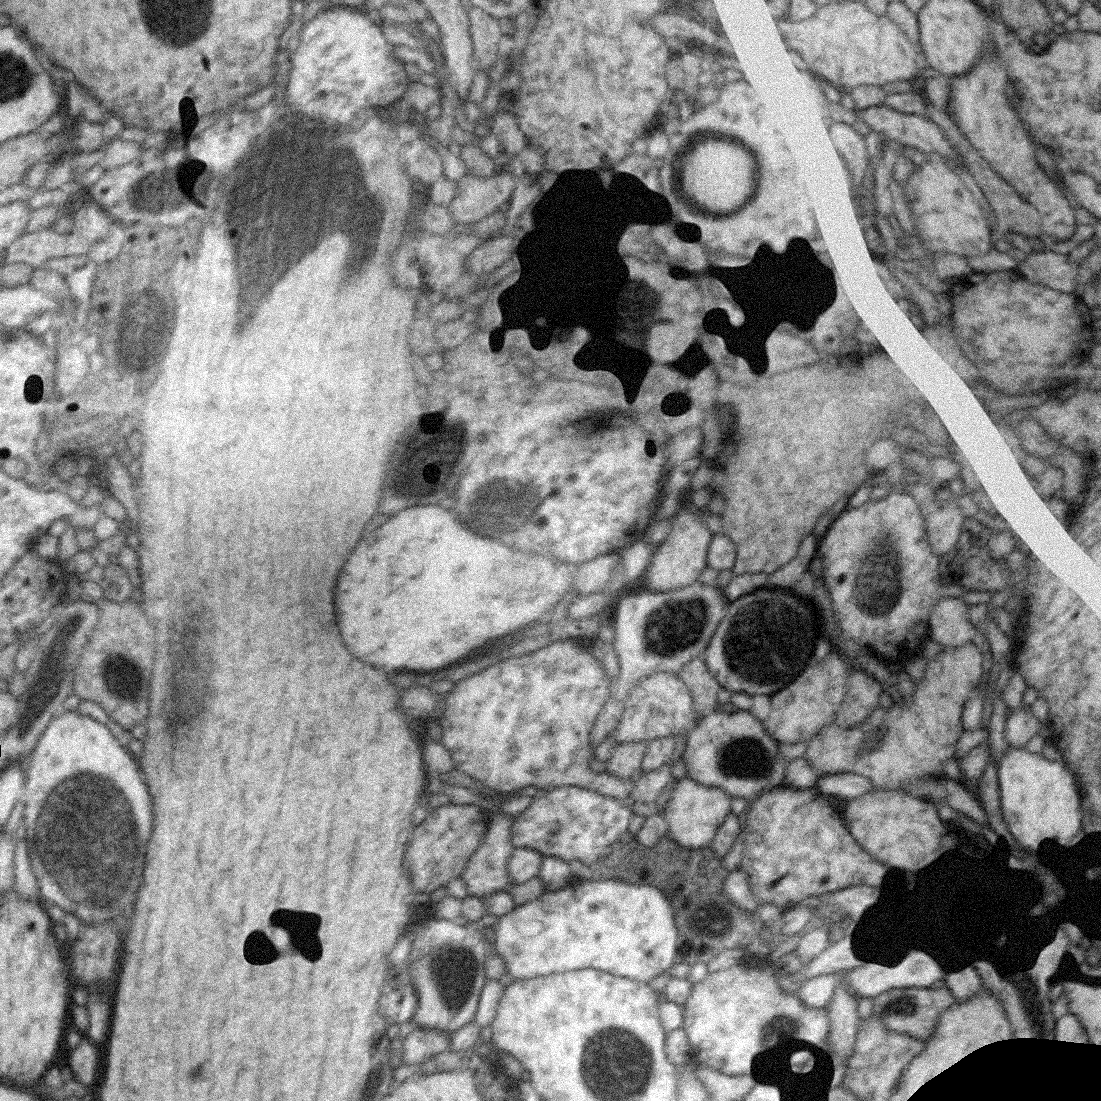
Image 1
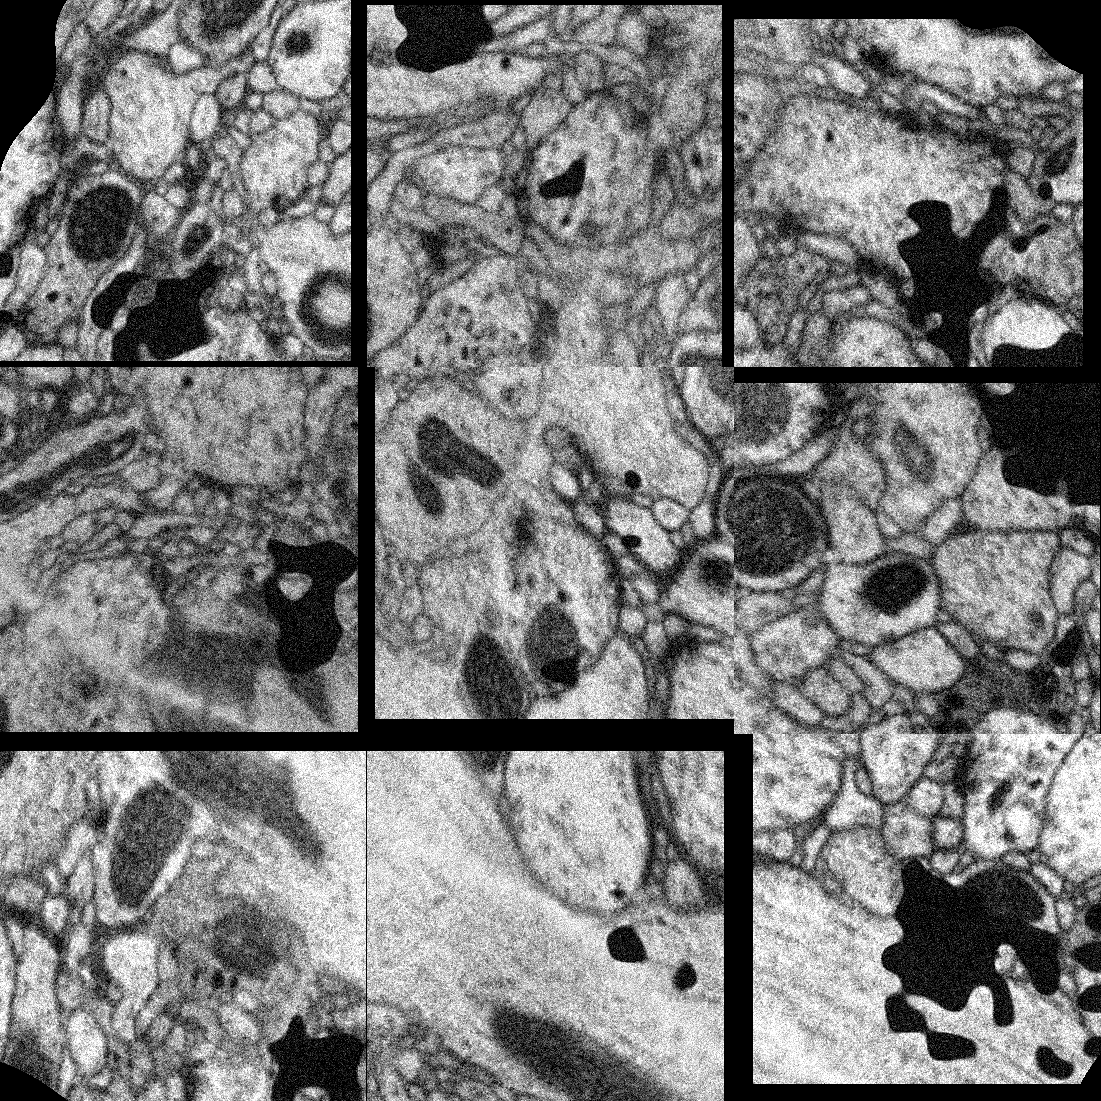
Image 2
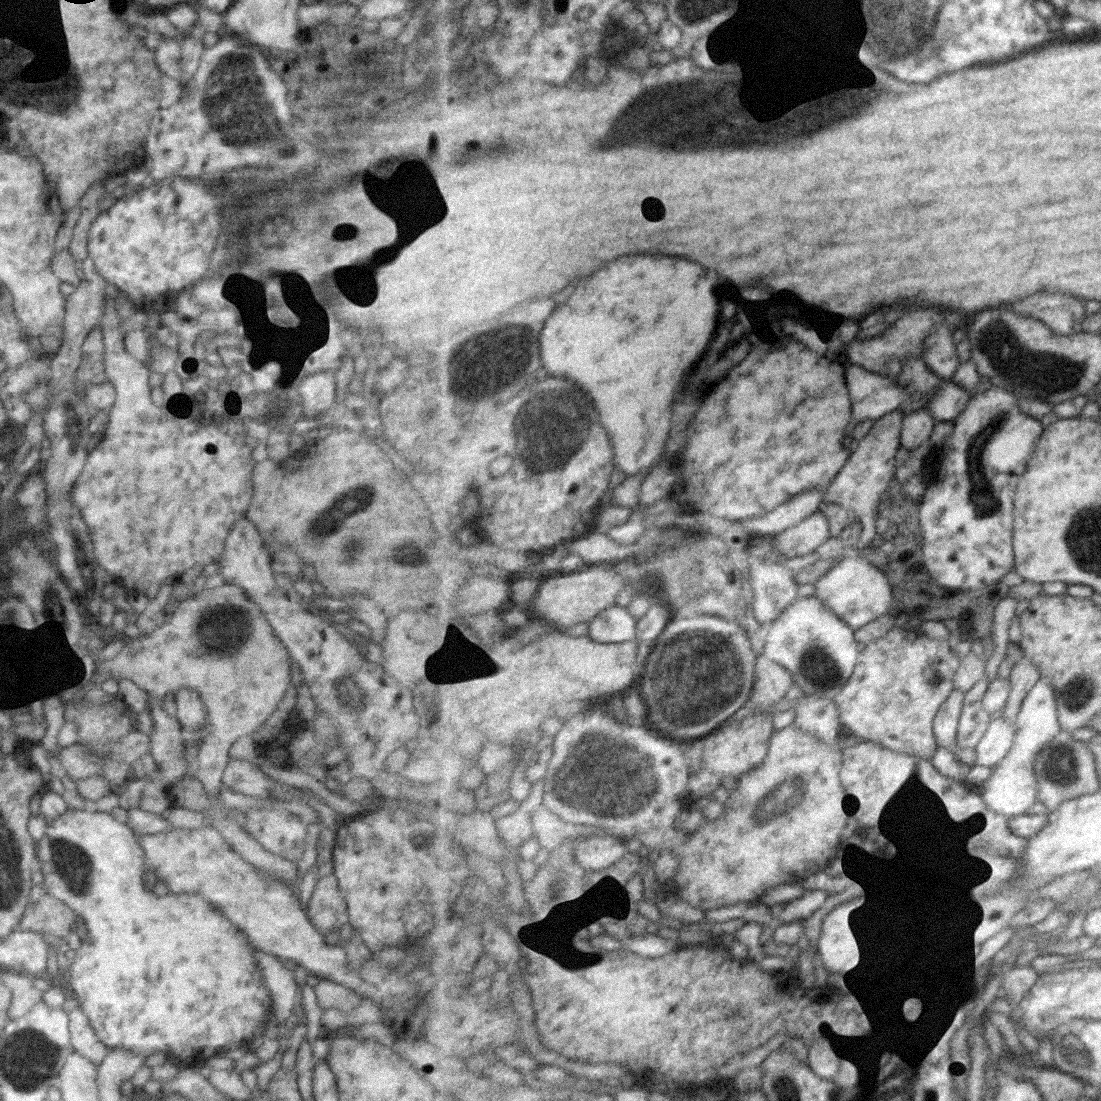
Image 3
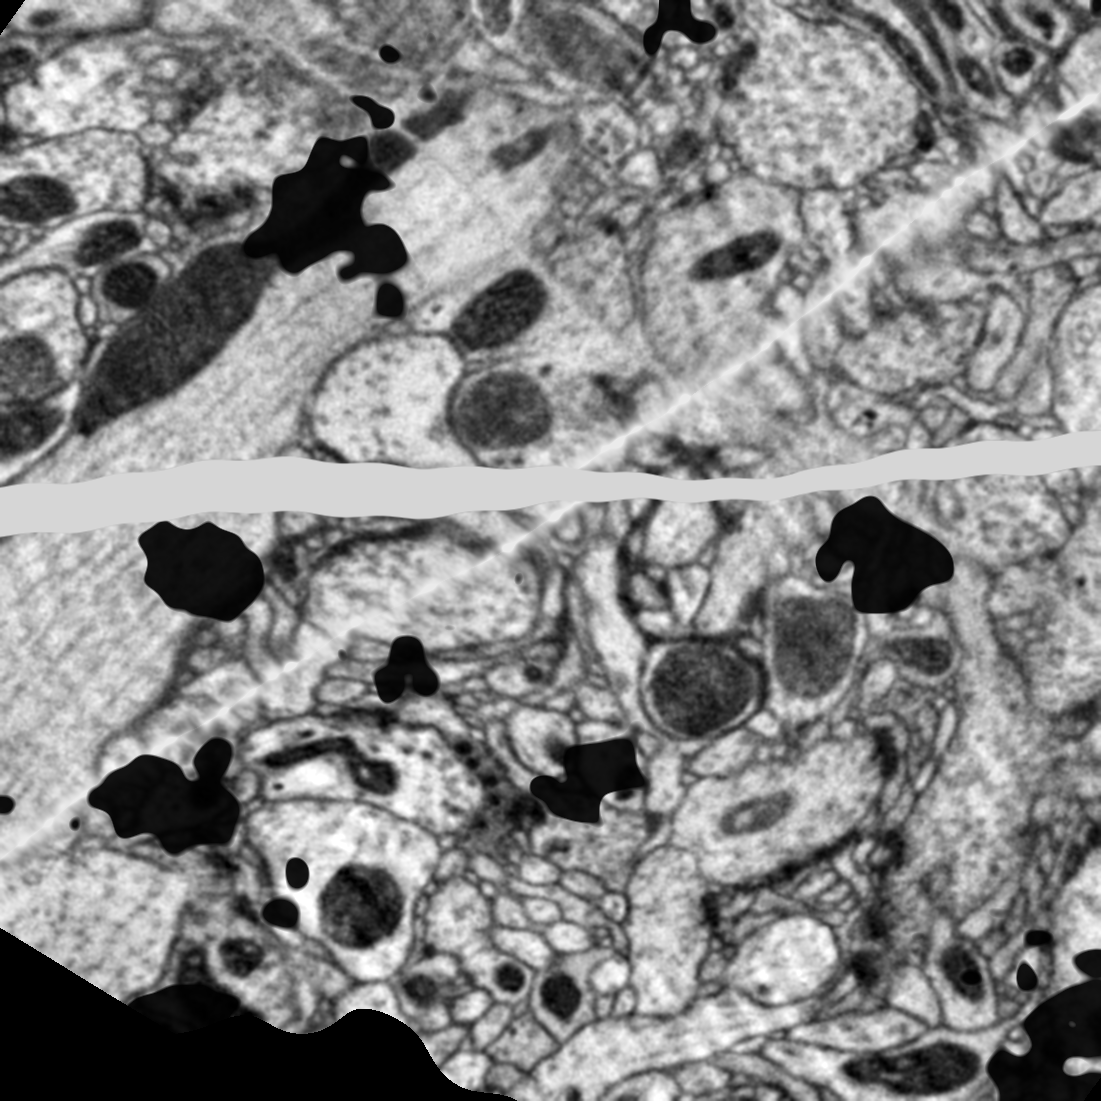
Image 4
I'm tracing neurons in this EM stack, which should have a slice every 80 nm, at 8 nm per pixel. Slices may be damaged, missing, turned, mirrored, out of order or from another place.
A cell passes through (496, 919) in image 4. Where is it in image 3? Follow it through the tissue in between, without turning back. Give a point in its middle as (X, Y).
(1025, 676)

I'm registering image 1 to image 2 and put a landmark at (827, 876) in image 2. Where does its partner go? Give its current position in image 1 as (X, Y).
(418, 812)

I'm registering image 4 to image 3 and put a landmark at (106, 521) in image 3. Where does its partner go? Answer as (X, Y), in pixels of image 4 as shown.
(885, 76)

